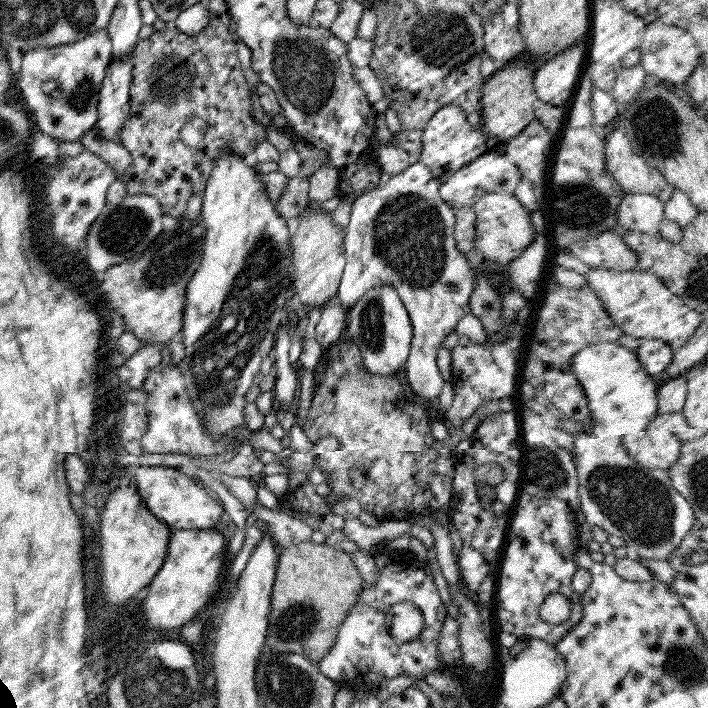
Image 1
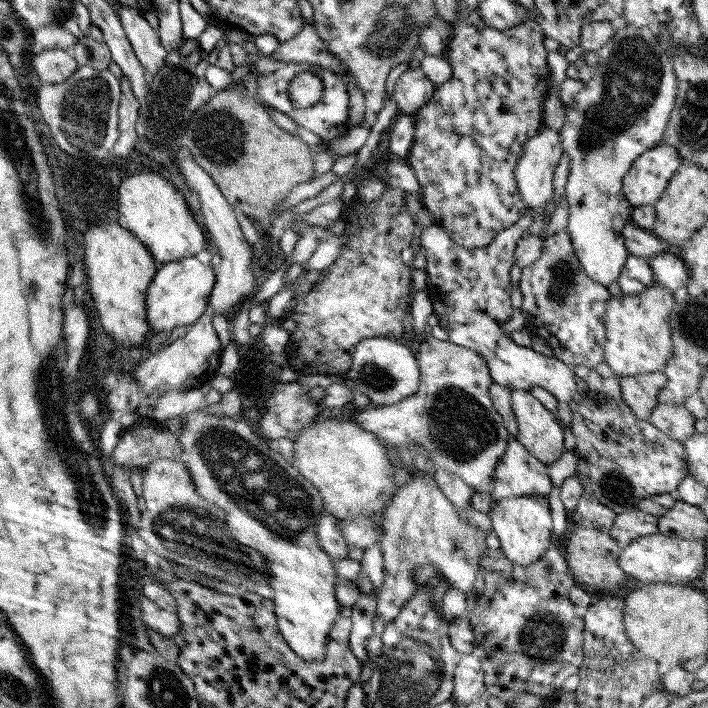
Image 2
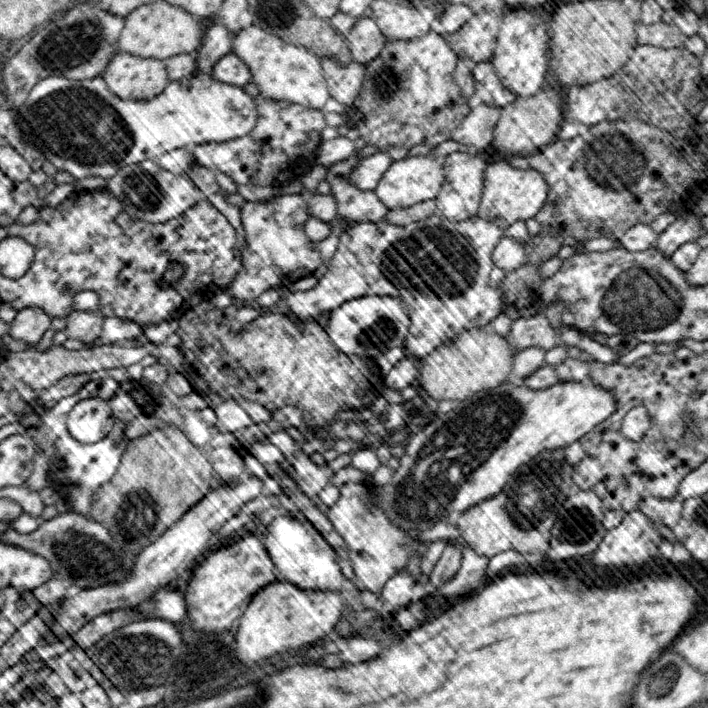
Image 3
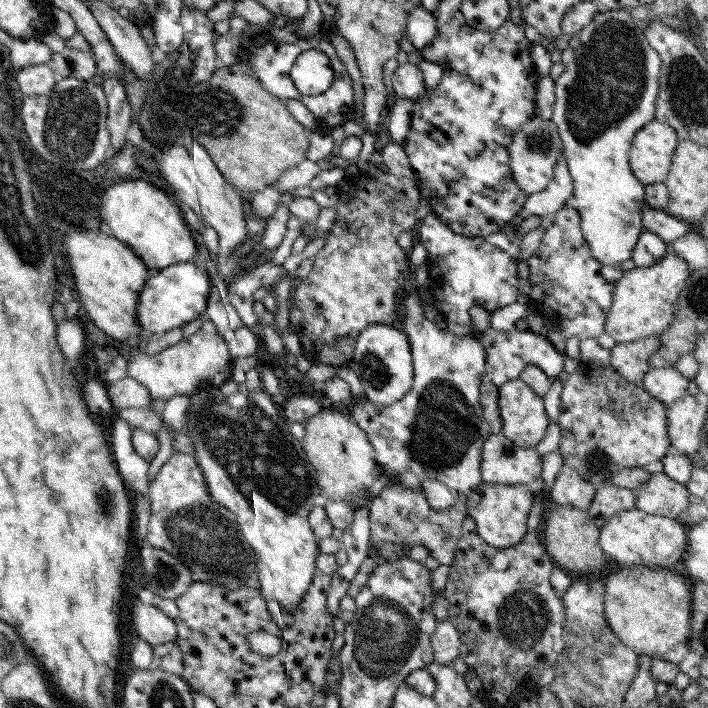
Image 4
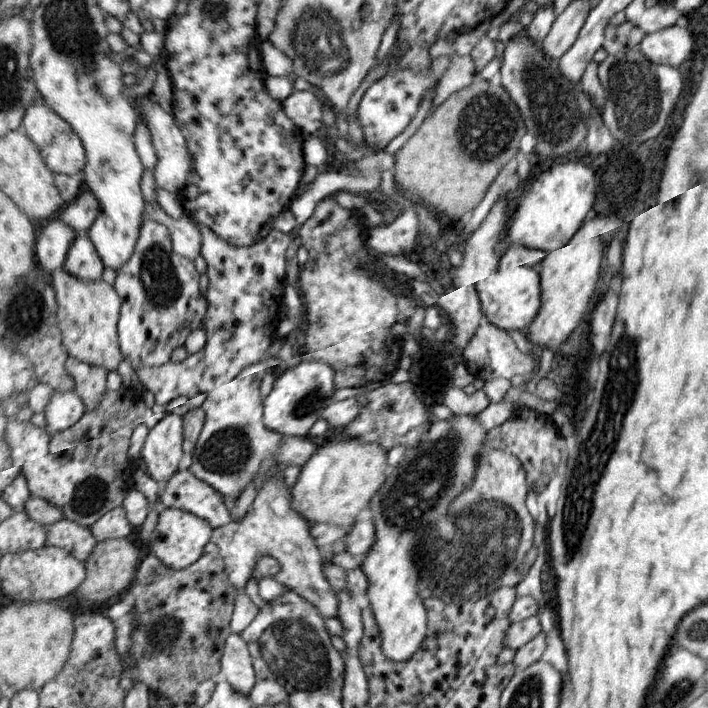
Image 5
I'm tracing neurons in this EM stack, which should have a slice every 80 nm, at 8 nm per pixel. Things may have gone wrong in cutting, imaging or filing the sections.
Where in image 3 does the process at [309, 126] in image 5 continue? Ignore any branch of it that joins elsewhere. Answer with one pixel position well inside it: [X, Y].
[86, 326]

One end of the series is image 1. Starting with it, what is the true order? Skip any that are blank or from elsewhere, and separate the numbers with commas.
1, 3, 4, 2, 5

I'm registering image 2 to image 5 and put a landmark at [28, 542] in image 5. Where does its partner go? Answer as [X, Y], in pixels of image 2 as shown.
[679, 533]

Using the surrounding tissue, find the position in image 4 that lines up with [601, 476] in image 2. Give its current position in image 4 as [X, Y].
[586, 451]

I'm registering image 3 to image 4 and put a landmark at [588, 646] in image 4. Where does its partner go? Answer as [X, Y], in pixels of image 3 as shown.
[636, 91]

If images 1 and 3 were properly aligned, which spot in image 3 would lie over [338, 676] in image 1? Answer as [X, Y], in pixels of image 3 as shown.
[69, 507]

